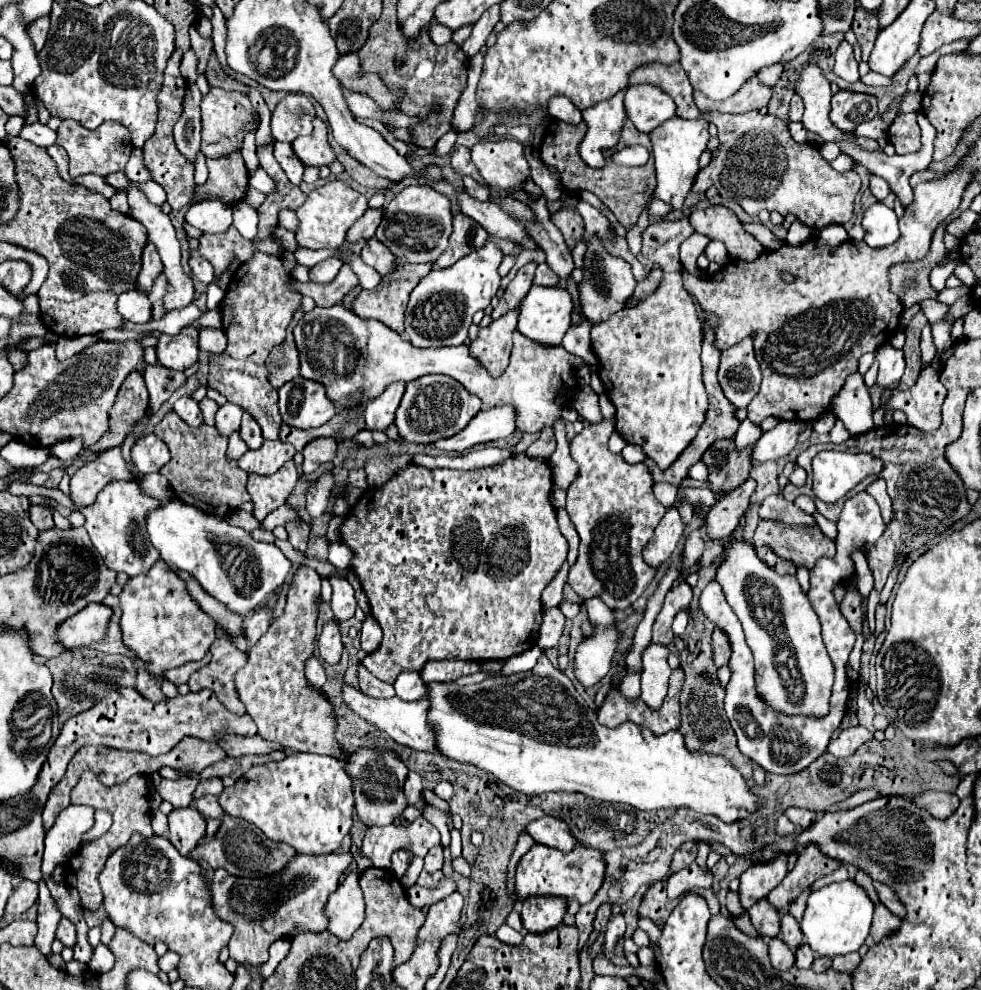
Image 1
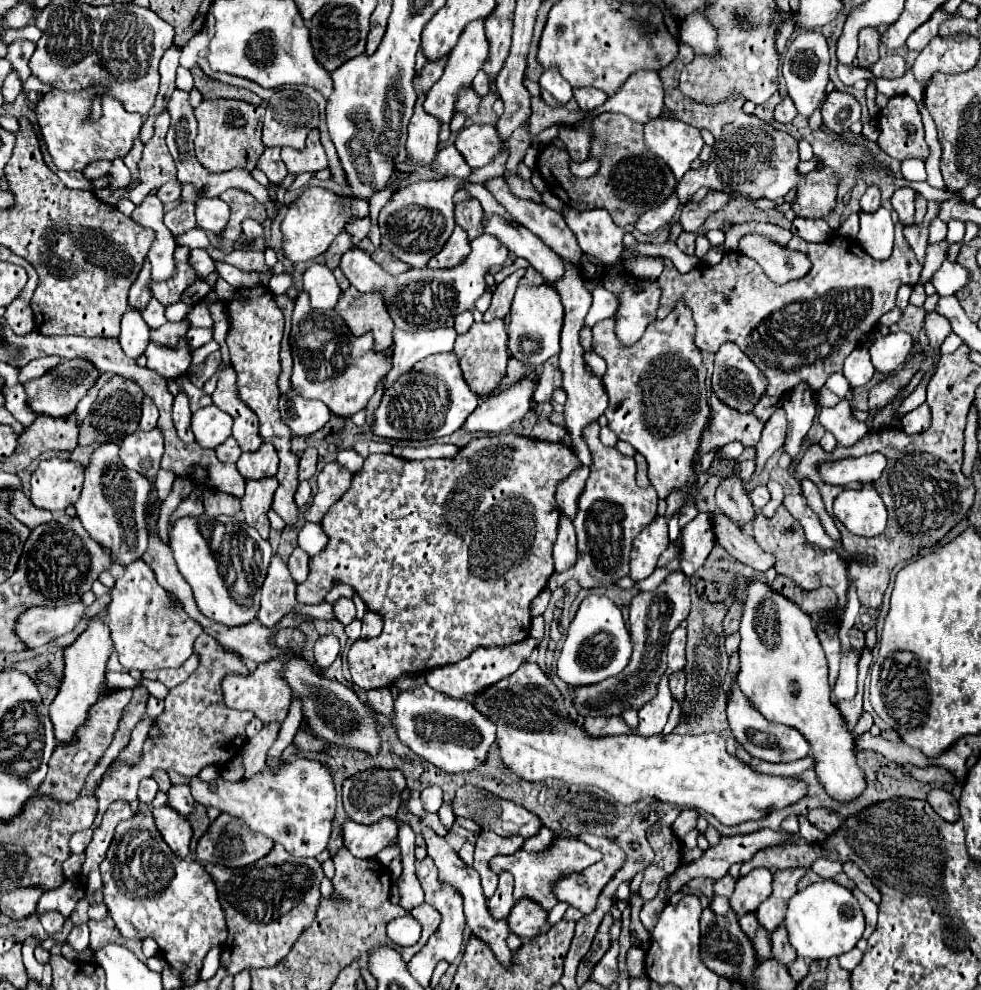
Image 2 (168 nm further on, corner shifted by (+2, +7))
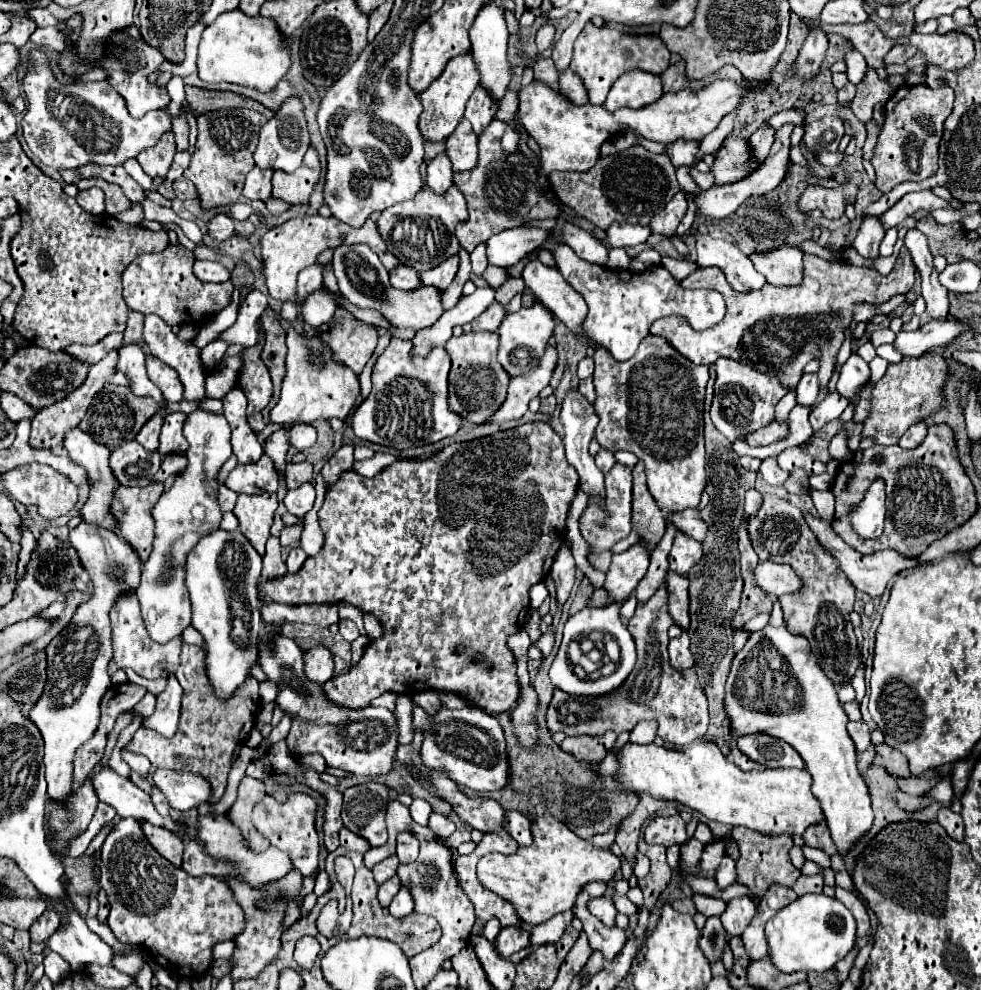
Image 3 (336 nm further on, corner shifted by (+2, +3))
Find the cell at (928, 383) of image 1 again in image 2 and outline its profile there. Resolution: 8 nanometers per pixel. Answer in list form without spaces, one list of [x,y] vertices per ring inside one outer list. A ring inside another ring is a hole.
[[[921,404],[919,408],[915,408],[913,412],[909,412],[903,420],[903,432],[905,434],[919,434],[919,432],[925,432],[929,426],[931,426],[931,412],[929,412],[929,406],[927,404]]]

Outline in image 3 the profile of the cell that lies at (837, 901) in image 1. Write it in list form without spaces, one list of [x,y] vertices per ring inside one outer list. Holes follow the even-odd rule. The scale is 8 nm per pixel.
[[[805,894],[801,898],[797,898],[795,902],[787,904],[783,910],[779,910],[765,928],[767,934],[767,942],[769,942],[769,956],[773,958],[773,964],[783,970],[785,974],[797,972],[797,970],[805,970],[805,972],[827,972],[831,970],[853,946],[855,946],[855,918],[851,916],[851,912],[847,910],[847,906],[843,902],[839,902],[837,898],[829,898],[825,894]]]

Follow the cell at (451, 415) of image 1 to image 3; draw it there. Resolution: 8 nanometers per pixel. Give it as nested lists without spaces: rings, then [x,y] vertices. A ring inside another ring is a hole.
[[[391,340],[385,352],[377,358],[373,366],[373,390],[353,416],[353,430],[361,440],[397,448],[397,450],[407,450],[407,448],[417,448],[417,446],[439,442],[447,436],[453,436],[459,430],[463,418],[449,408],[451,358],[447,350],[437,348],[433,350],[429,358],[413,358],[409,350],[411,350],[411,340]]]

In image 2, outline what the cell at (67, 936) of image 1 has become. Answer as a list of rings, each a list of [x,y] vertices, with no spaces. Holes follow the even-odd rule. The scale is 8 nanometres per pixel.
[[[45,912],[45,914],[39,916],[39,920],[41,920],[41,924],[43,924],[47,934],[59,932],[63,928],[63,922],[65,922],[63,914],[59,914],[59,912]]]

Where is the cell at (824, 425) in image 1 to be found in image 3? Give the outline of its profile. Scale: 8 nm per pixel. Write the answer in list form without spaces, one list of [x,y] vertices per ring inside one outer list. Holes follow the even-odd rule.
[[[841,428],[839,434],[835,434],[835,436],[831,438],[831,442],[829,442],[829,454],[831,454],[831,458],[835,458],[835,460],[839,460],[839,462],[853,458],[853,452],[849,450],[847,440],[849,440],[849,434],[845,432],[845,428]]]

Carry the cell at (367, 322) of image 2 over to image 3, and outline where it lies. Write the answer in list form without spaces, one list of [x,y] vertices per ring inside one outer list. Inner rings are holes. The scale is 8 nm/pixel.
[[[339,306],[331,322],[323,324],[319,330],[321,338],[331,346],[333,356],[353,368],[353,372],[361,374],[375,352],[379,340],[377,326],[357,320],[349,310]]]

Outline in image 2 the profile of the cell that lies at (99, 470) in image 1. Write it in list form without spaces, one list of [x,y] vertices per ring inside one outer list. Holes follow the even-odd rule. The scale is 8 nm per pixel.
[[[49,458],[31,474],[31,502],[41,510],[65,510],[75,504],[83,488],[85,468],[71,460]]]

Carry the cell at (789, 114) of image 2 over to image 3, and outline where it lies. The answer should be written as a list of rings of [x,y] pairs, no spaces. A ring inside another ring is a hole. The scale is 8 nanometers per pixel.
[[[763,124],[749,140],[753,140],[753,154],[757,154],[757,164],[761,164],[775,142],[775,128],[771,128],[769,124]]]

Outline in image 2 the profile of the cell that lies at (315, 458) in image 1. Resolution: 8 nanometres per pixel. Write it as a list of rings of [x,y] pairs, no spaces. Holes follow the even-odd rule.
[[[307,448],[299,458],[299,480],[309,480],[317,468],[317,450]]]

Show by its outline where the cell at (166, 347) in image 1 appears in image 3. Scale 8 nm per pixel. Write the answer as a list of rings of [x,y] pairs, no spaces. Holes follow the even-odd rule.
[[[147,356],[147,376],[163,392],[163,398],[167,402],[179,402],[183,398],[183,384],[179,380],[179,374],[155,356]]]

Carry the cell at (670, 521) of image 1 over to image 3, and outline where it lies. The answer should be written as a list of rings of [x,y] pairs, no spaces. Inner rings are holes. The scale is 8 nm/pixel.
[[[639,542],[639,544],[633,544],[629,550],[613,556],[603,588],[609,592],[609,596],[615,602],[625,600],[635,590],[639,580],[645,576],[651,562],[649,552],[651,552],[649,546]]]

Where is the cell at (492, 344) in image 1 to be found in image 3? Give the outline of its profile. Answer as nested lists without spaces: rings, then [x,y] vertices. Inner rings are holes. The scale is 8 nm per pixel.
[[[469,332],[461,334],[459,338],[453,336],[445,344],[445,350],[453,362],[449,374],[449,404],[471,424],[483,424],[485,418],[489,418],[489,414],[493,414],[493,410],[497,410],[507,396],[509,374],[497,362],[497,346],[497,332]]]

